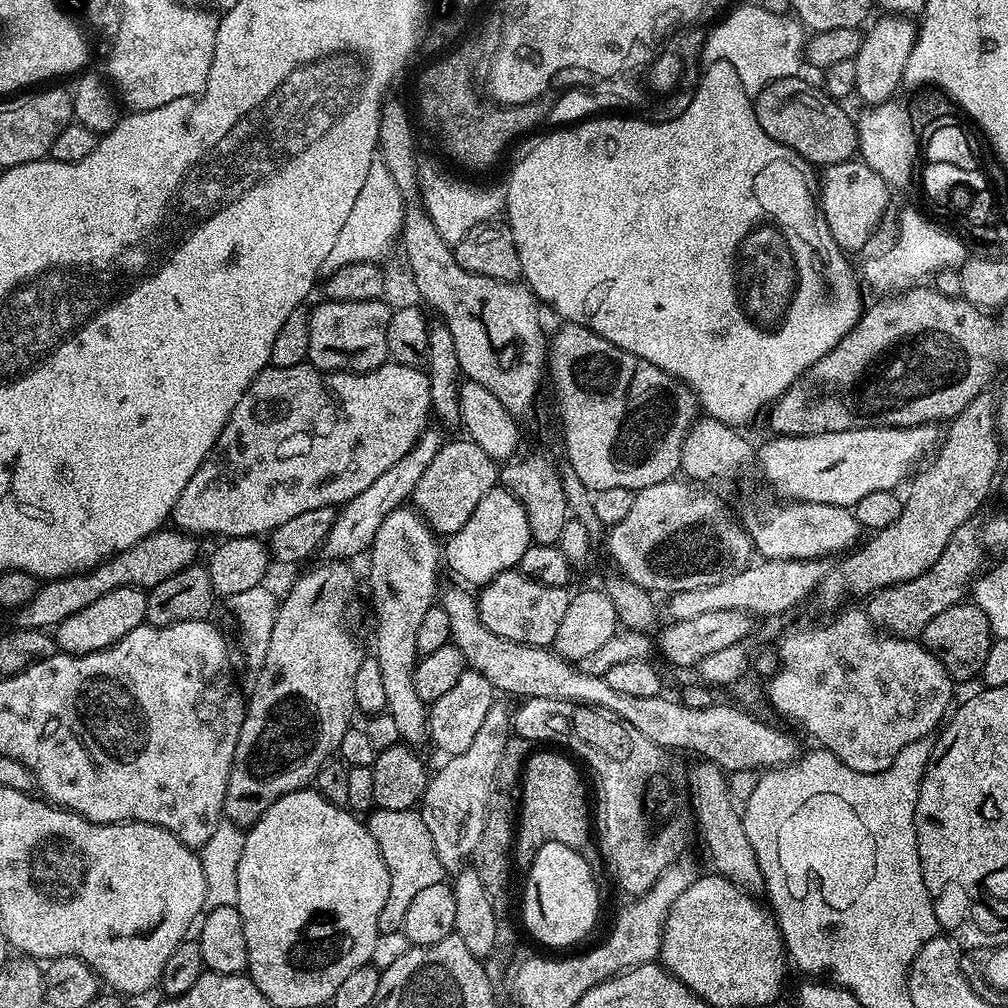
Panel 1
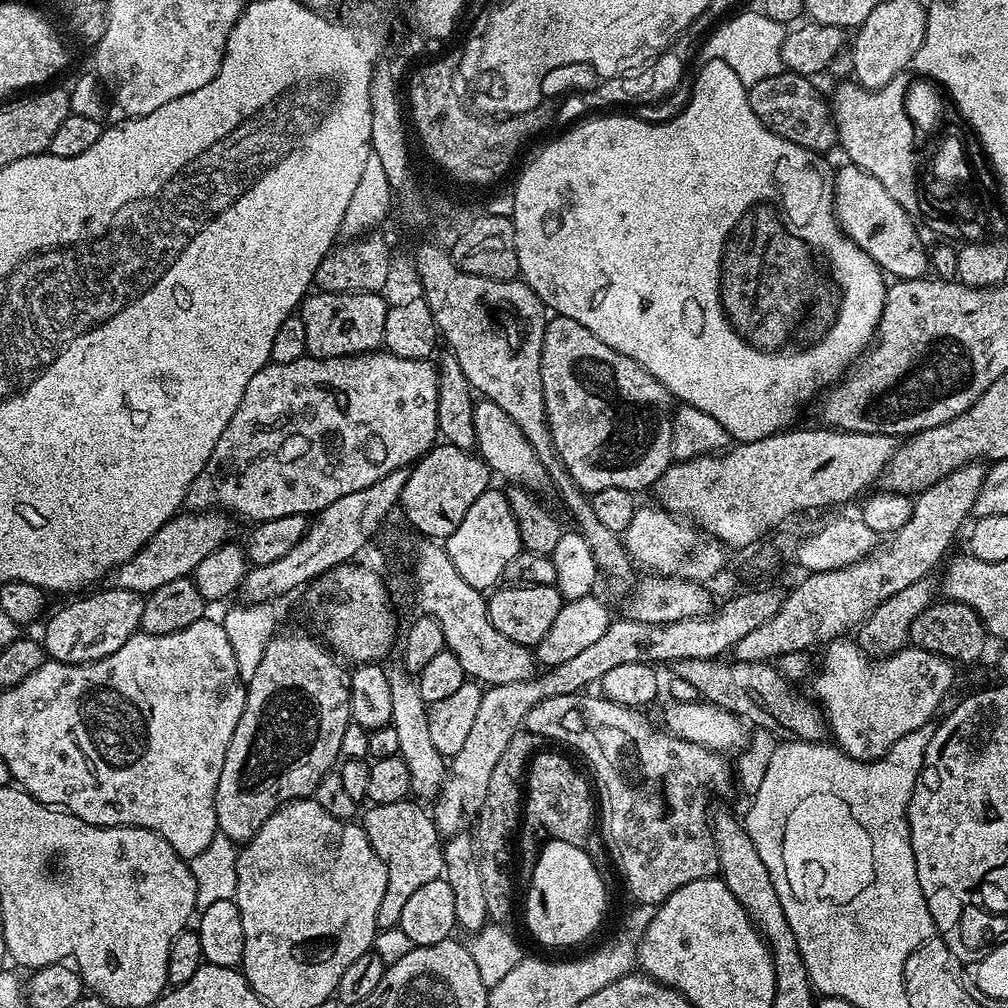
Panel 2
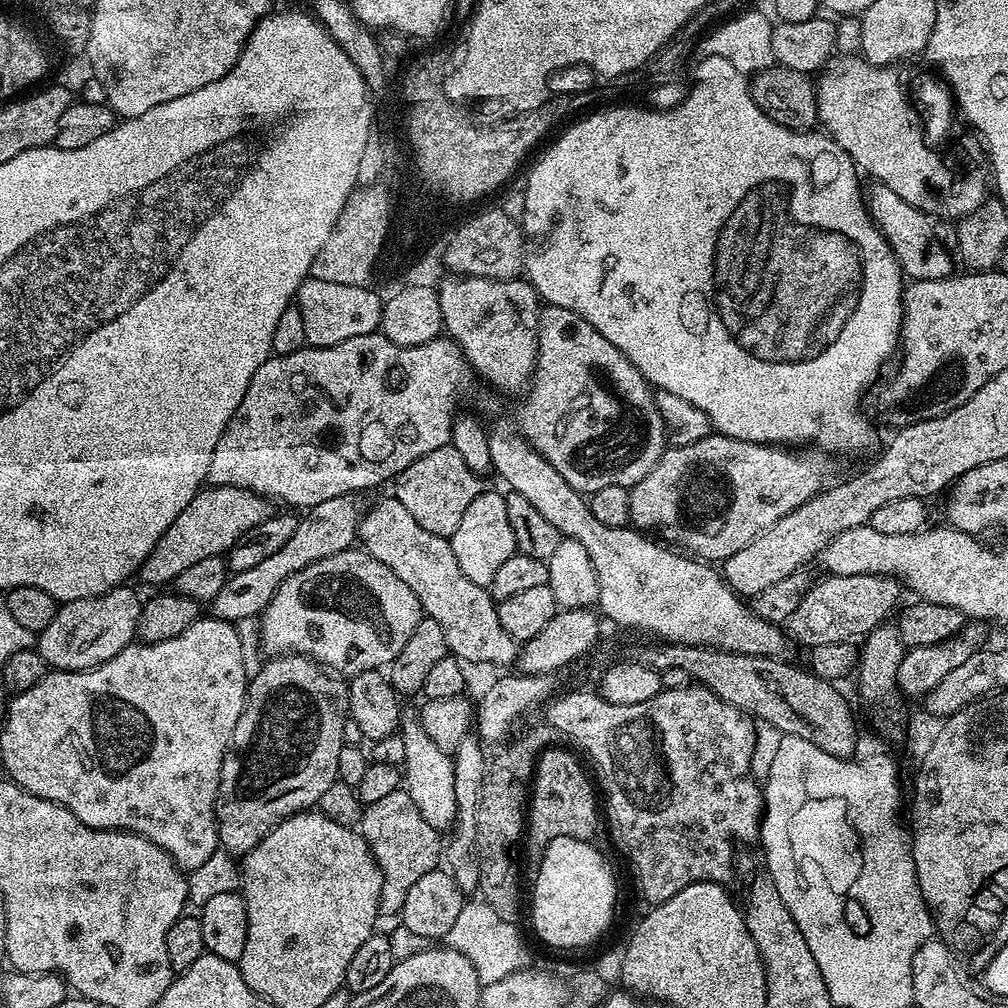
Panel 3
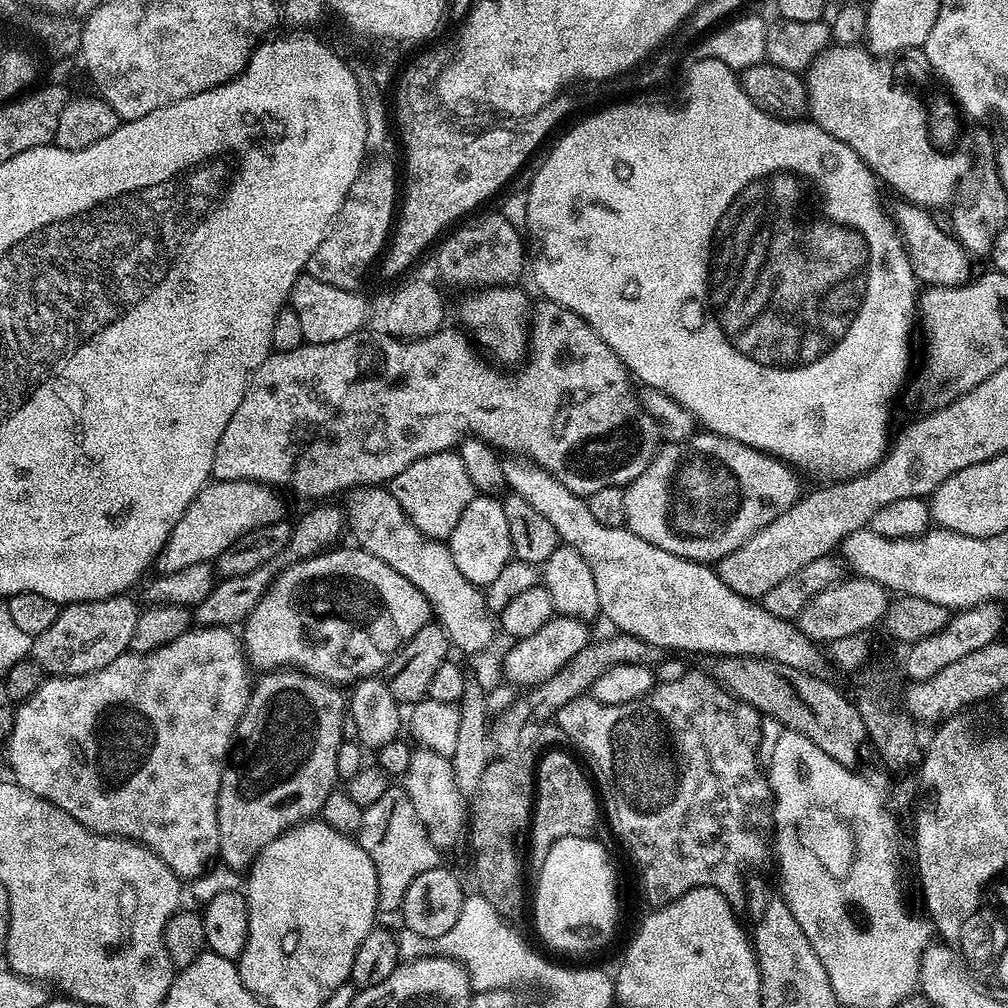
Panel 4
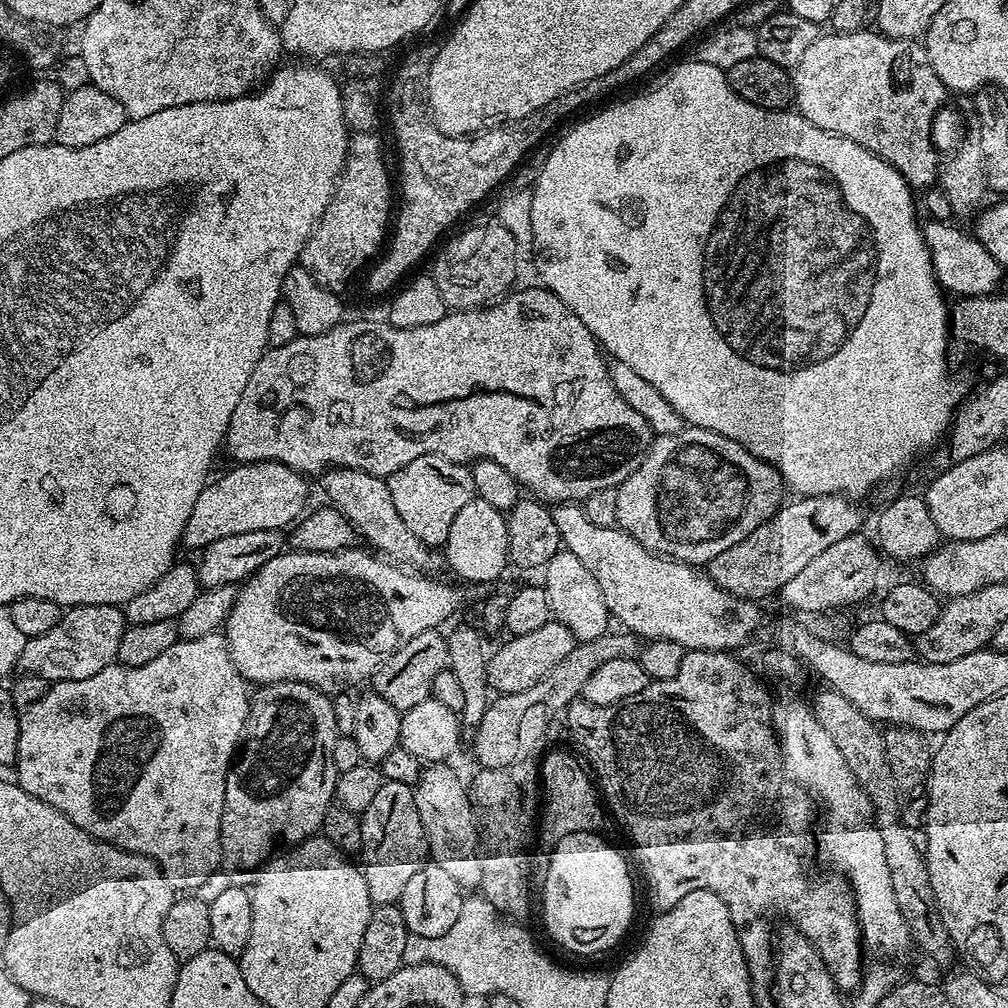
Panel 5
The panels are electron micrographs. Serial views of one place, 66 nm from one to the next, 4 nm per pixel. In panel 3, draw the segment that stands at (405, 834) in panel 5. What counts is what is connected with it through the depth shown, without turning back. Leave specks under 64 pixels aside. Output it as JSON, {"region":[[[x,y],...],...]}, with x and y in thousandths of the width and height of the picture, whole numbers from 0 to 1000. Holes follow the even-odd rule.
{"region":[[[394,784],[391,788],[383,788],[383,792],[378,792],[376,796],[364,799],[361,803],[361,811],[357,813],[355,824],[361,830],[362,835],[365,836],[365,842],[369,844],[369,849],[373,853],[373,858],[377,861],[377,870],[381,873],[379,875],[379,883],[377,884],[377,900],[375,902],[376,908],[389,909],[400,906],[401,896],[403,895],[403,887],[407,887],[407,879],[411,879],[411,875],[415,875],[415,871],[419,871],[419,867],[424,865],[434,864],[435,858],[438,853],[438,829],[432,821],[427,819],[427,815],[423,815],[423,812],[419,812],[419,807],[415,805],[415,800],[411,800],[411,792],[407,792],[407,788],[400,784]]]}

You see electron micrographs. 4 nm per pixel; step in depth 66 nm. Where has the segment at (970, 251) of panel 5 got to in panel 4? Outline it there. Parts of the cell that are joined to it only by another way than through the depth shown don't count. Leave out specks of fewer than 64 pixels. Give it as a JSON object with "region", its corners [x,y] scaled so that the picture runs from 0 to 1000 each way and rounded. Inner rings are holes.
{"region":[[[893,200],[893,203],[889,206],[889,210],[887,206],[887,217],[894,233],[897,235],[897,242],[901,248],[901,255],[905,257],[905,266],[909,270],[909,277],[914,283],[927,286],[941,286],[942,284],[958,282],[965,277],[965,255],[959,247],[952,243],[951,238],[948,237],[945,231],[936,231],[935,228],[931,228],[931,225],[927,224],[927,216],[922,207],[913,206],[910,202]]]}

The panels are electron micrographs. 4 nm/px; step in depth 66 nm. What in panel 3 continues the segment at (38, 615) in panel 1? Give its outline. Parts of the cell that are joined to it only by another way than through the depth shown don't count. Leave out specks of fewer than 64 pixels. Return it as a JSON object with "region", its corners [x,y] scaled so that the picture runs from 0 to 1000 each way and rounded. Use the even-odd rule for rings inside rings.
{"region":[[[199,483],[188,502],[185,502],[185,506],[181,506],[181,510],[173,514],[165,530],[161,530],[161,534],[139,563],[138,574],[143,574],[147,579],[168,580],[177,569],[181,569],[181,565],[188,565],[192,558],[200,558],[200,554],[209,552],[222,552],[233,540],[238,539],[241,532],[245,532],[257,520],[271,512],[272,504],[269,502],[271,503],[267,493],[258,492],[247,484]]]}

